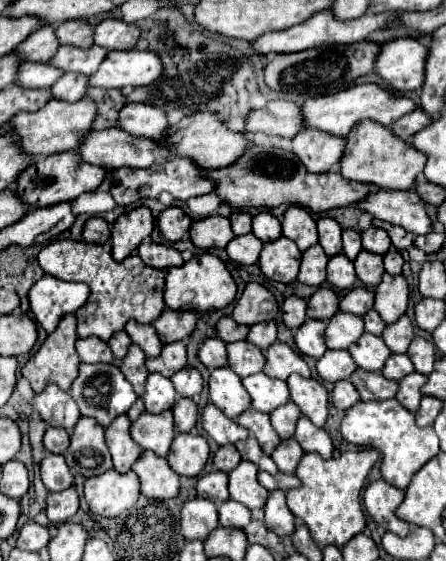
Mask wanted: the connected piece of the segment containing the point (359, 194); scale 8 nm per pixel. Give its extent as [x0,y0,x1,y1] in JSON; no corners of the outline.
[206,147,372,213]

